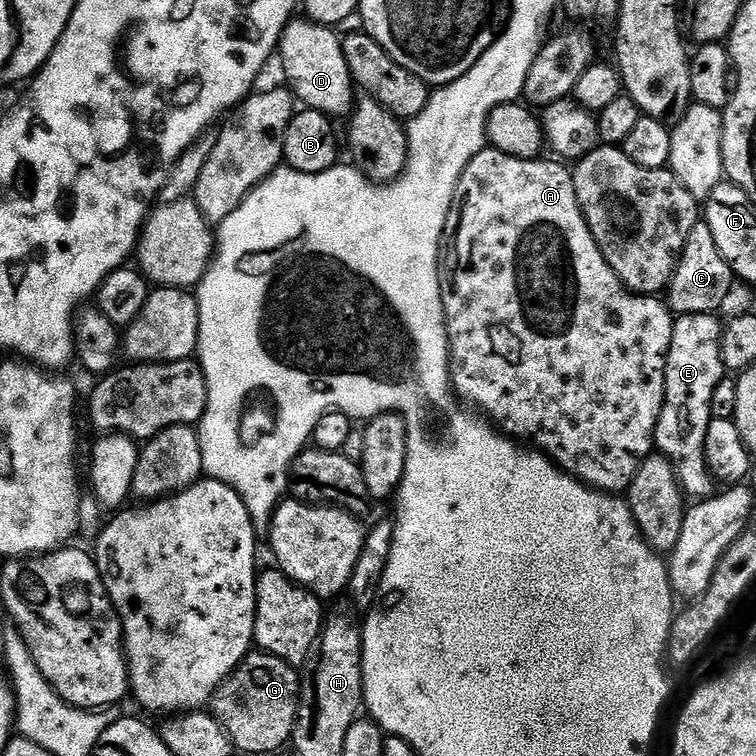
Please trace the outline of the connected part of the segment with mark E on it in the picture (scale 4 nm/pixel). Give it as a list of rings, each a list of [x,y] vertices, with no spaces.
[[[711,312],[675,317],[664,371],[664,405],[656,423],[655,451],[671,462],[685,497],[696,502],[714,492],[714,477],[706,463],[706,430],[713,419],[710,398],[714,398],[714,386],[726,376],[720,349],[724,337],[720,318]]]

